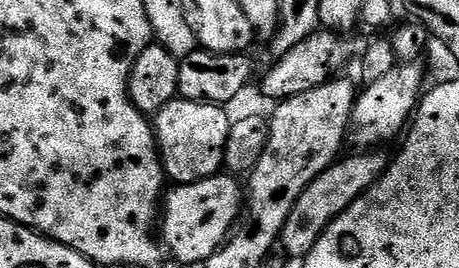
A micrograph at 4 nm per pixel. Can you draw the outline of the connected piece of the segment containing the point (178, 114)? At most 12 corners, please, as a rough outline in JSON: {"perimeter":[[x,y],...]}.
{"perimeter":[[176,99],[153,118],[162,168],[187,185],[223,168],[232,117]]}

